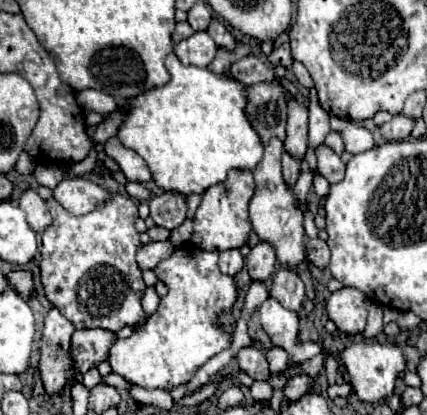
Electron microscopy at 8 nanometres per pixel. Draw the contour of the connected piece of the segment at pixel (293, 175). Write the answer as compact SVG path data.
M288 152L282 154L282 174L284 174L284 180L294 186L298 176L300 176L300 160L296 160L294 156L290 156Z

